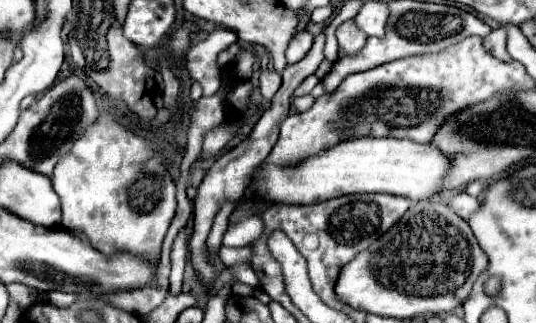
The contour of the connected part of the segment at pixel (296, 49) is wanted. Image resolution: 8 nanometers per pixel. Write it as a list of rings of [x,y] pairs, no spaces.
[[[300,29],[300,31],[292,37],[290,47],[288,47],[288,51],[286,51],[288,63],[300,61],[300,59],[310,51],[310,47],[312,47],[312,33],[306,31],[306,29]]]

